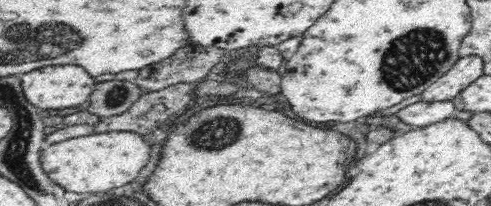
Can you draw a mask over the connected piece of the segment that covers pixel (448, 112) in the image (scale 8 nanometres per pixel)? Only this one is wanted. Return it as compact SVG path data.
M419 101L398 110L395 116L400 122L420 129L453 118L457 113L453 101L438 103L422 103Z

